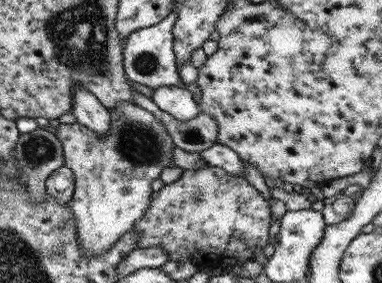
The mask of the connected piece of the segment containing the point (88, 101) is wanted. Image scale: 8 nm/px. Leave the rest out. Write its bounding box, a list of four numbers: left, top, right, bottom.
[72,85,110,137]

